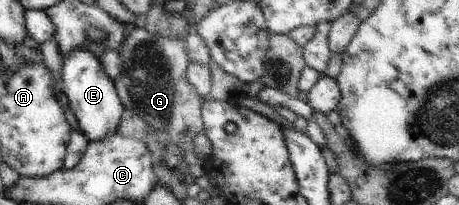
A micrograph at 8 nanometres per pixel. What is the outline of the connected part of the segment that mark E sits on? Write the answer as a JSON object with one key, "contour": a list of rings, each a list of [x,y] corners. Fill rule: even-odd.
{"contour":[[[71,51],[62,72],[61,90],[69,98],[69,107],[76,117],[80,132],[89,142],[102,141],[108,135],[116,135],[125,108],[115,82],[102,70],[100,59],[90,54],[90,51]]]}

